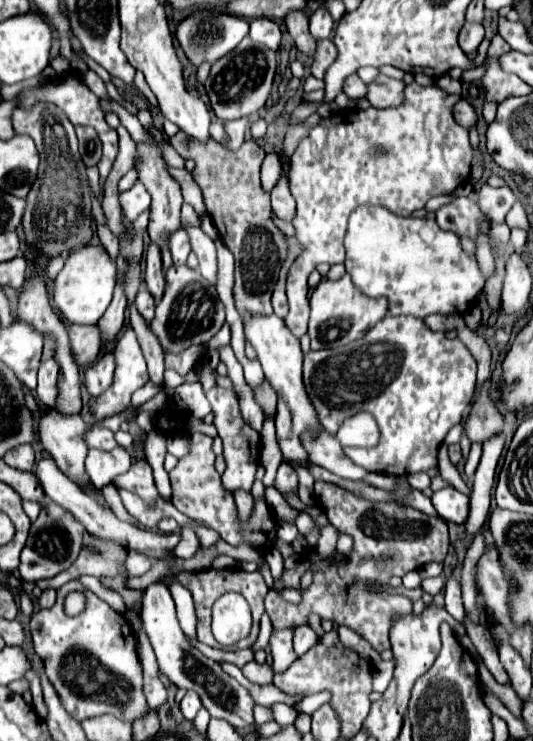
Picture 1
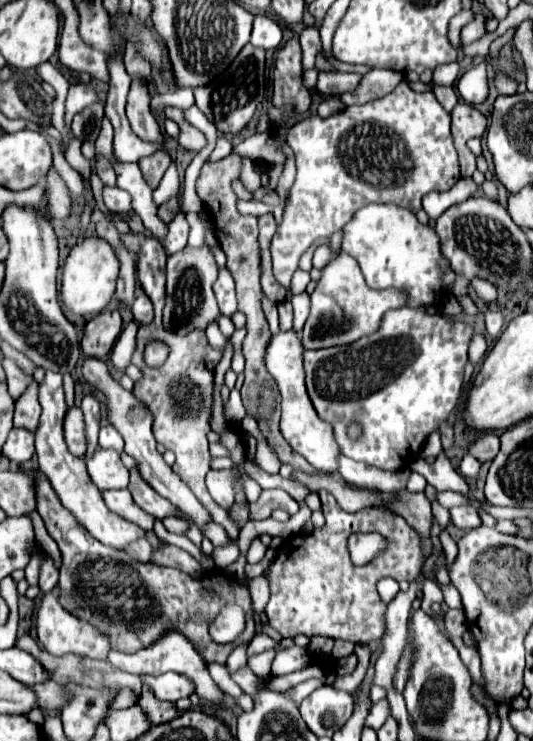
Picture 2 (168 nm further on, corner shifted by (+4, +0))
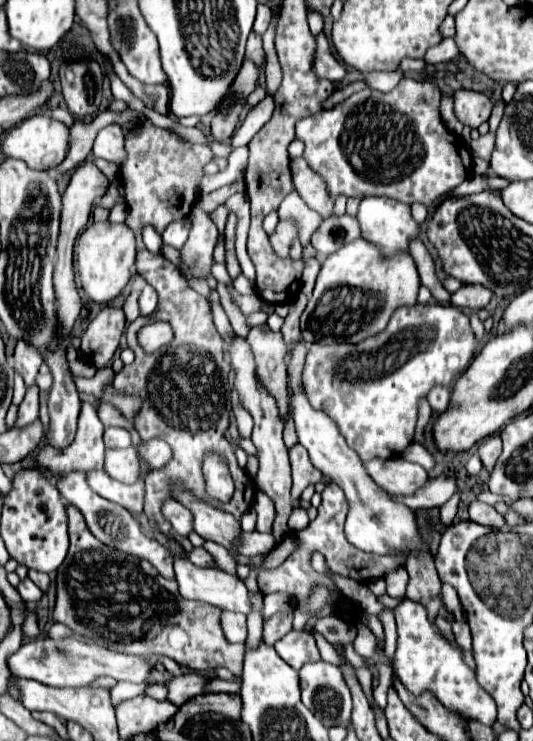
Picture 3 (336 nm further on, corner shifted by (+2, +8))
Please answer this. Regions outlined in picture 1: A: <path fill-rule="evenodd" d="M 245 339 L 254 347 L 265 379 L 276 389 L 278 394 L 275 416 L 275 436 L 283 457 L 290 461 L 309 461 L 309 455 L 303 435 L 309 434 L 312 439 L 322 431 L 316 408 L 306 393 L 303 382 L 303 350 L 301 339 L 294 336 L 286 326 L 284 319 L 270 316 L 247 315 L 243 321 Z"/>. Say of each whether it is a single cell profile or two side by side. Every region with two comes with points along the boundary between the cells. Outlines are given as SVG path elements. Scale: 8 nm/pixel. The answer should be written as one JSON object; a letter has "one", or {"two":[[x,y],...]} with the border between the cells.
{"A":"one"}

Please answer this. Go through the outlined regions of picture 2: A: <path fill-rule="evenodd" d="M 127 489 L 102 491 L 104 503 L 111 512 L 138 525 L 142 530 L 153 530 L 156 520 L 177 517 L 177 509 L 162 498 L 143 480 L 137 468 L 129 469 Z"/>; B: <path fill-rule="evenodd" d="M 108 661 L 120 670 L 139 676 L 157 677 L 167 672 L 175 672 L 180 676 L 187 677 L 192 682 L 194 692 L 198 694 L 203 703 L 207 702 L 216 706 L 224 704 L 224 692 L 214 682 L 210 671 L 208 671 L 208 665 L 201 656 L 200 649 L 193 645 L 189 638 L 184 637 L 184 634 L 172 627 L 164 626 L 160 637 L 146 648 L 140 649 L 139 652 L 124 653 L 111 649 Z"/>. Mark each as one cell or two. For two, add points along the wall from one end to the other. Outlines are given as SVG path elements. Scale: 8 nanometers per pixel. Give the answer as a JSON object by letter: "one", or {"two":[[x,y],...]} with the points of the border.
{"A":{"two":[[126,489],[131,493],[132,499],[137,505],[157,519]]},"B":"one"}

